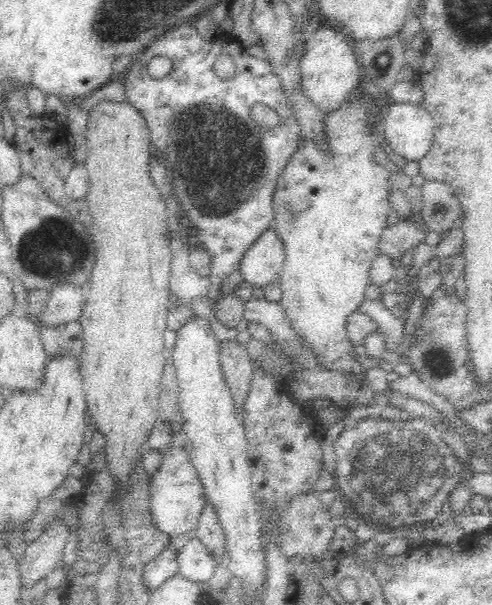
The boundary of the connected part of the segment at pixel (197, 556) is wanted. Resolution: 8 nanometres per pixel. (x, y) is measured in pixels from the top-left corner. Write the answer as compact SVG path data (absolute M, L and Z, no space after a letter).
M192 536L192 540L176 554L178 573L190 583L206 583L215 573L214 560L208 551Z

